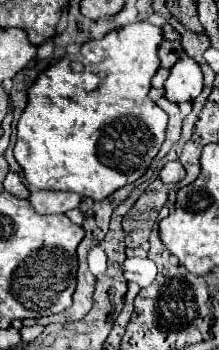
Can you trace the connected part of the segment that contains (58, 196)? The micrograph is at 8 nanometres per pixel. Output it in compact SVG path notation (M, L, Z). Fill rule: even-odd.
M33 191L29 201L41 215L67 213L69 209L79 207L81 195L69 191Z

